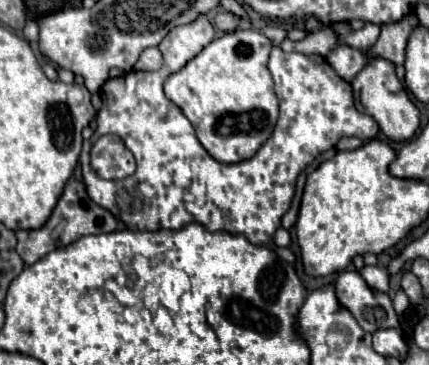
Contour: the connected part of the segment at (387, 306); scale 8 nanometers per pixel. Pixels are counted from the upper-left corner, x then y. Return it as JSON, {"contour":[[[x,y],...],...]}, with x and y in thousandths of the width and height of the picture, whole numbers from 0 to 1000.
{"contour":[[[834,742],[793,748],[774,781],[793,836],[825,863],[848,907],[872,912],[881,901],[928,896],[928,868],[914,847],[909,814],[862,792]]]}

